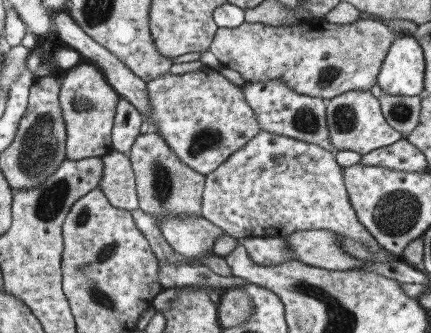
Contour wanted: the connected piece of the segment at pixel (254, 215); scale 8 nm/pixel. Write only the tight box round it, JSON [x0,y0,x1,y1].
[201,131,392,263]

